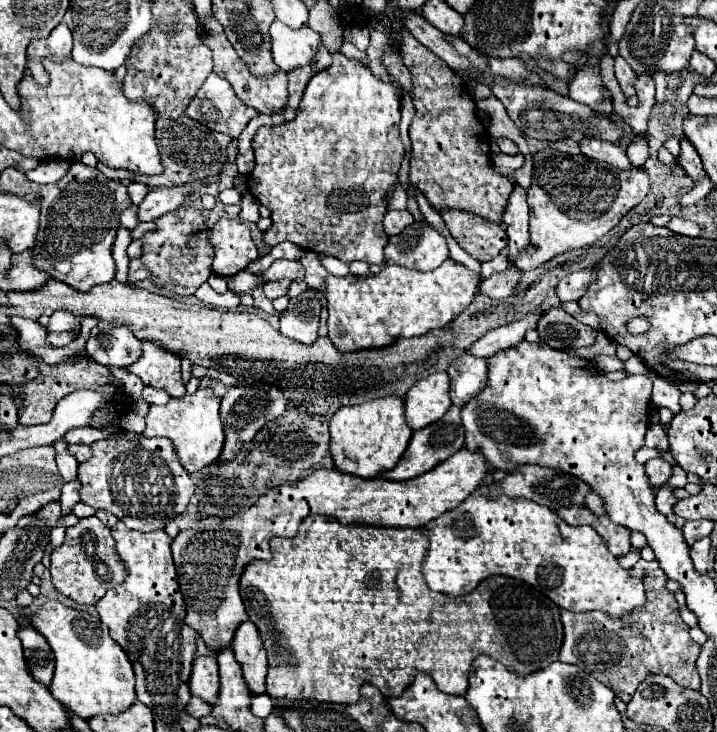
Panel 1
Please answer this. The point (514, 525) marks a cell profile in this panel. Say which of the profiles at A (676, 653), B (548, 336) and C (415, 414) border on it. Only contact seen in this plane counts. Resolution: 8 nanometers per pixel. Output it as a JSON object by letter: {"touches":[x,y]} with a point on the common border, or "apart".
{"A":{"touches":[608,612]},"B":"apart","C":"apart"}

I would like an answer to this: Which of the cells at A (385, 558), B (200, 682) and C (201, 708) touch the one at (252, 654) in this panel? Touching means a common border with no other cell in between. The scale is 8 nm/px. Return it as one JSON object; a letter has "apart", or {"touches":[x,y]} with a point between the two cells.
{"A":{"touches":[264,649]},"B":"apart","C":"apart"}

